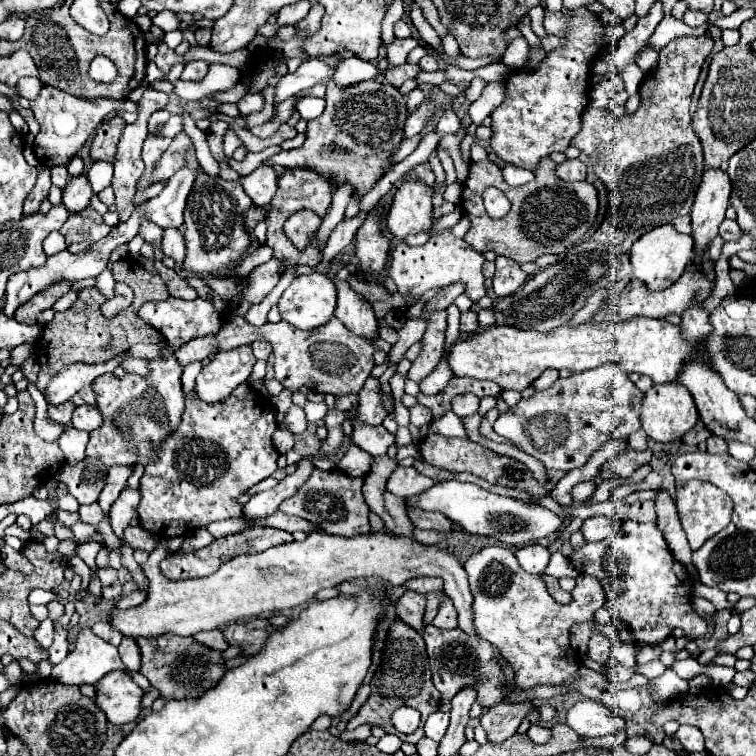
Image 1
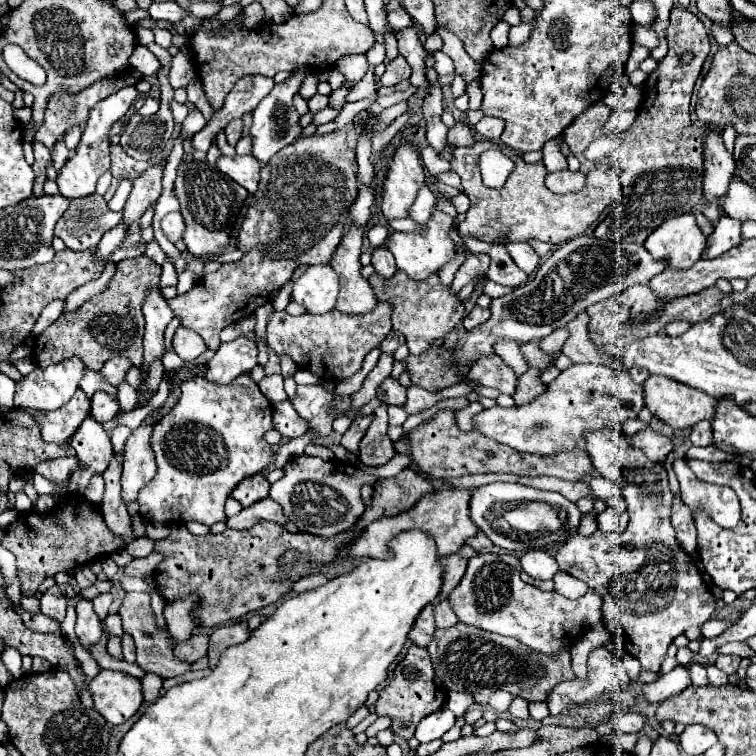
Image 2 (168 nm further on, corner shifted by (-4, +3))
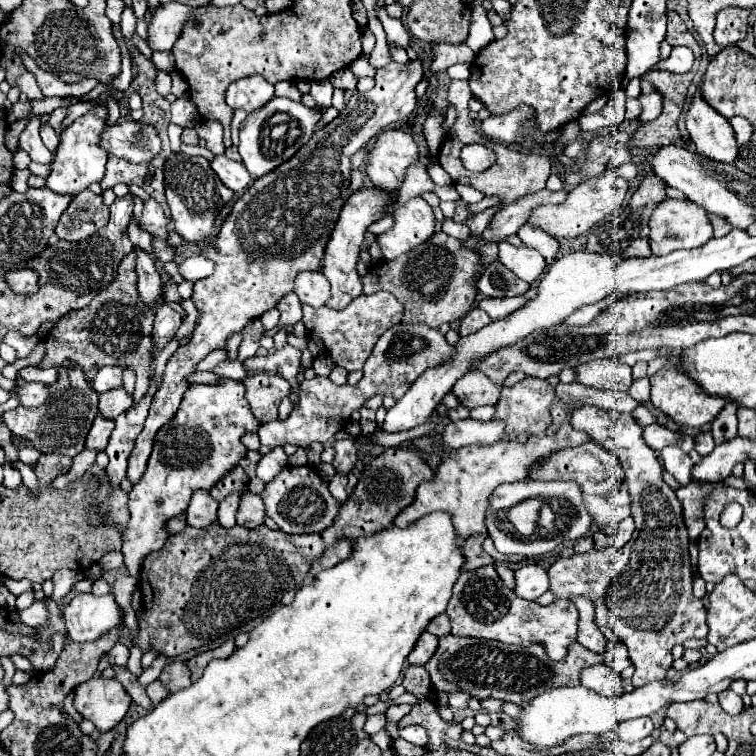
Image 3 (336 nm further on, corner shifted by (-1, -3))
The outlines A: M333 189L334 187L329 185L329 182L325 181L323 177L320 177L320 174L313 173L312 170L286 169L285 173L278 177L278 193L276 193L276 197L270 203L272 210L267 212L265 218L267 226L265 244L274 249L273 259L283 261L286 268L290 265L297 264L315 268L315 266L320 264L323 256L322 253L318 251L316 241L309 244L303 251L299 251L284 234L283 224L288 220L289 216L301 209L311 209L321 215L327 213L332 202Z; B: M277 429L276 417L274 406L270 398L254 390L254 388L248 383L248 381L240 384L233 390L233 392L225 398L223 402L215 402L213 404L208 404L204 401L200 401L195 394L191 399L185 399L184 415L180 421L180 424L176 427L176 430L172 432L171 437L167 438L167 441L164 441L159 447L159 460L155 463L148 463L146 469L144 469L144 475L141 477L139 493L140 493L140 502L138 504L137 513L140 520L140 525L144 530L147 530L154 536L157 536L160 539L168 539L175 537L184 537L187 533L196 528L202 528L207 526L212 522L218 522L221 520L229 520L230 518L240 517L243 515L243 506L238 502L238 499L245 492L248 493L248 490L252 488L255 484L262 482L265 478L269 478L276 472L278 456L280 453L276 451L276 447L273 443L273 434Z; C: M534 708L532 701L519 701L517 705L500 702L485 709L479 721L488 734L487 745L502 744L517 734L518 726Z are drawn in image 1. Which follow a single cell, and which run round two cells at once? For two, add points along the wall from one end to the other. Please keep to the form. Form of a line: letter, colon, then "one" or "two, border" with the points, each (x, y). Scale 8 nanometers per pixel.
A: one
B: one
C: one

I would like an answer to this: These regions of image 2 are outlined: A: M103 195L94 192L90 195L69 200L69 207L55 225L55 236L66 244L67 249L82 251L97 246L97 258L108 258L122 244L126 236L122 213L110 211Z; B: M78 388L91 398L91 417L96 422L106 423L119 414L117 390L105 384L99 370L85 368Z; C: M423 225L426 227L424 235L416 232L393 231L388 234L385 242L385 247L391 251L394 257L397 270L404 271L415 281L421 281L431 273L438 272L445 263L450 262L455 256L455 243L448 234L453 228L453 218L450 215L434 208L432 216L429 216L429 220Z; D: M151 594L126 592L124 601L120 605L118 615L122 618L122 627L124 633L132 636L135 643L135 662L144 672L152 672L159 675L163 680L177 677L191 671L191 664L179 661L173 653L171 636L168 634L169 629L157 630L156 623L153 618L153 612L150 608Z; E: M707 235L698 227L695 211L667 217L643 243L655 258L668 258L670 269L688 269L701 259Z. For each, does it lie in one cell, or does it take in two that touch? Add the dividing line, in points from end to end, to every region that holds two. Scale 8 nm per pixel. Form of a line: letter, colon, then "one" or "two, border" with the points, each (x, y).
A: two, border (121, 222), (110, 228), (99, 239), (97, 246)
B: two, border (115, 396), (106, 390), (97, 390), (90, 397)
C: one
D: one
E: one

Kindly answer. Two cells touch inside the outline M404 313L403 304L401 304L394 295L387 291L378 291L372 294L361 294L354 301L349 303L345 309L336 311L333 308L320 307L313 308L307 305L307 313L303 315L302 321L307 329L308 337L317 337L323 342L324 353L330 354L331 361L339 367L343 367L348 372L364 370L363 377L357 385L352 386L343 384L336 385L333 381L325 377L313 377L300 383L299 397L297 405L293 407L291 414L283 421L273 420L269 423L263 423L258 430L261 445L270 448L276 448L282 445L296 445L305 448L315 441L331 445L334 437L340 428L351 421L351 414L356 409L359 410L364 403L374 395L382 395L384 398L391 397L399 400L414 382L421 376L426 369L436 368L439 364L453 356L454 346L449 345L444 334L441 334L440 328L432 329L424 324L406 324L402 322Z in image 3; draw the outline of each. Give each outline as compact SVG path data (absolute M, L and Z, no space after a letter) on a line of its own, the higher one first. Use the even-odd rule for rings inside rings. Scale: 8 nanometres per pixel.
M378 291L361 294L341 311L329 306L313 308L307 305L307 313L303 315L302 321L308 337L315 336L323 342L323 351L330 354L331 361L346 371L353 372L364 370L365 361L375 343L393 325L402 323L403 313L403 304L394 295L387 291Z
M398 323L380 337L375 343L364 364L364 373L361 381L352 386L336 385L325 377L313 377L300 383L297 405L291 414L283 421L273 420L263 423L258 430L261 445L276 448L282 445L296 445L305 448L315 441L331 445L340 428L351 421L351 414L359 410L364 403L374 395L382 395L399 400L426 369L436 368L439 364L453 356L454 346L449 345L441 334L440 328L432 329L424 324Z

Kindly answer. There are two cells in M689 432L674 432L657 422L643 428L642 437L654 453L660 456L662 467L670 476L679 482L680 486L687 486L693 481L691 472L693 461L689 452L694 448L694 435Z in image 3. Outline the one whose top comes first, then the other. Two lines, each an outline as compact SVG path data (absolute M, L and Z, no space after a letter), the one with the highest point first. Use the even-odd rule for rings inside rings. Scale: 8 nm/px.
M653 422L643 428L642 437L654 453L660 454L663 448L669 448L670 446L676 446L683 452L689 454L689 452L694 448L694 435L685 435L689 432L674 432L662 425L658 425L657 422Z
M670 446L669 448L663 448L659 456L664 470L675 478L680 486L690 485L693 481L691 472L694 464L687 453L676 446Z

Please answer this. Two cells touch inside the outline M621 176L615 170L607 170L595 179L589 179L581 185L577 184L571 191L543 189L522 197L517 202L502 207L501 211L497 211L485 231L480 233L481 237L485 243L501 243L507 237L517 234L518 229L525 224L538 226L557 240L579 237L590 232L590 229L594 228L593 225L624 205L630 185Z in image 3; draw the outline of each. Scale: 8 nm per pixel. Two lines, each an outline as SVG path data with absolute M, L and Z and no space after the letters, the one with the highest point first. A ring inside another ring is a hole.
M607 170L595 179L589 179L581 185L577 184L568 191L563 203L540 205L539 208L532 209L526 224L538 226L557 240L573 239L590 232L590 229L594 228L593 225L624 205L630 185L621 176L615 170Z
M543 189L532 195L522 197L511 205L502 207L493 215L489 224L484 229L481 237L485 243L501 243L517 234L518 229L525 225L532 209L539 208L540 205L559 204L565 201L568 191L561 189L559 191L549 191Z

